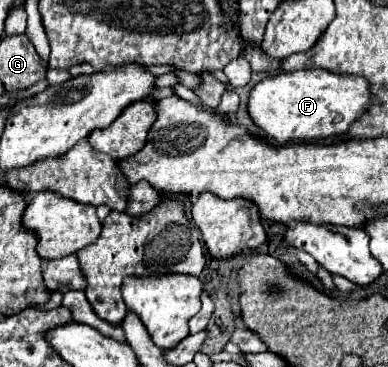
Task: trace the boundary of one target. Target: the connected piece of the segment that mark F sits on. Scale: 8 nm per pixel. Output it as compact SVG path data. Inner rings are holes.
M328 70L280 72L258 82L248 94L248 114L252 122L280 144L340 136L368 106L370 86L362 76L342 76Z

